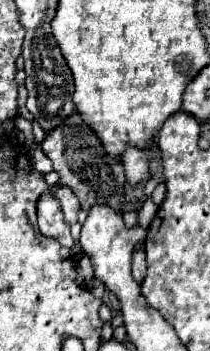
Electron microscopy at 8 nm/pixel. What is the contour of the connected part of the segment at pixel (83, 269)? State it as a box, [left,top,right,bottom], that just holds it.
[77,257,93,287]

